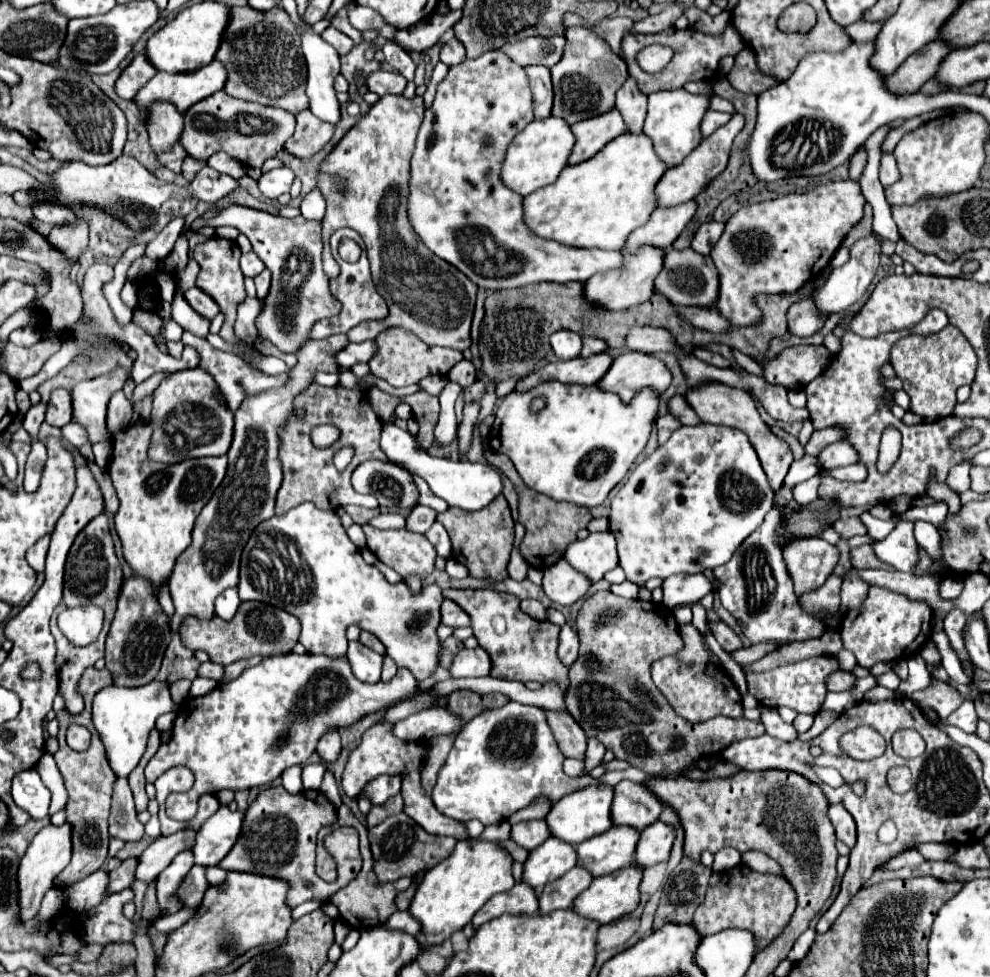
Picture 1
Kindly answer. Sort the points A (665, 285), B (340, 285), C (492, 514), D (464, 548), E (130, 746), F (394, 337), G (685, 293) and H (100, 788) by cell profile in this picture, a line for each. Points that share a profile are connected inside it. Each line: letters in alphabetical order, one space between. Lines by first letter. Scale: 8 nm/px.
A G
B
C D
E
F
H

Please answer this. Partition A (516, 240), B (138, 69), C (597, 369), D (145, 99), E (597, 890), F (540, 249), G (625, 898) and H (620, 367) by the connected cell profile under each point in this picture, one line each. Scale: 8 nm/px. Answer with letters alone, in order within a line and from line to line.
A F
B
C
D
E G
H

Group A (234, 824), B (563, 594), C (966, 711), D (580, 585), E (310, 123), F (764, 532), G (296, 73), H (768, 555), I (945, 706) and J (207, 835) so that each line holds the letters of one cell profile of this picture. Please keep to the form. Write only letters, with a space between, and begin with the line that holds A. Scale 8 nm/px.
A J
B D
C
E
F H
G
I

